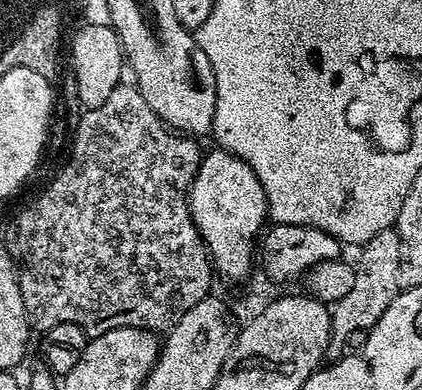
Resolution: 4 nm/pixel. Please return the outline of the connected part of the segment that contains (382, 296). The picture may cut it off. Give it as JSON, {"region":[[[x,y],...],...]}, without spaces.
{"region":[[[390,227],[378,232],[372,240],[365,243],[359,251],[358,262],[355,261],[355,283],[347,295],[333,303],[330,313],[330,348],[329,353],[339,355],[346,347],[348,336],[354,330],[369,330],[388,310],[402,287],[399,284],[399,264],[402,262],[402,245],[397,229]]]}

